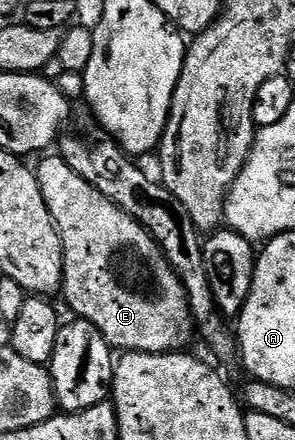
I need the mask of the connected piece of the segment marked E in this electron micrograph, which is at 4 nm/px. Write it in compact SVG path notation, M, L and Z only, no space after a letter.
M51 153L39 163L39 167L34 168L37 181L41 185L41 197L45 197L45 205L49 209L49 213L53 217L55 227L59 231L59 236L63 242L63 289L62 298L67 298L67 303L76 312L78 318L89 321L93 325L97 325L97 329L105 337L105 341L113 349L119 347L123 351L144 351L147 357L158 357L168 353L179 353L191 343L191 331L193 335L193 320L191 317L191 305L187 300L187 291L183 288L183 282L179 280L179 274L169 265L169 261L163 256L163 248L155 242L152 235L144 229L139 222L129 213L125 213L117 205L113 205L113 201L109 201L109 197L105 197L97 189L93 189L93 185L89 185L89 181L85 181L73 169L69 169L69 165L58 154Z

